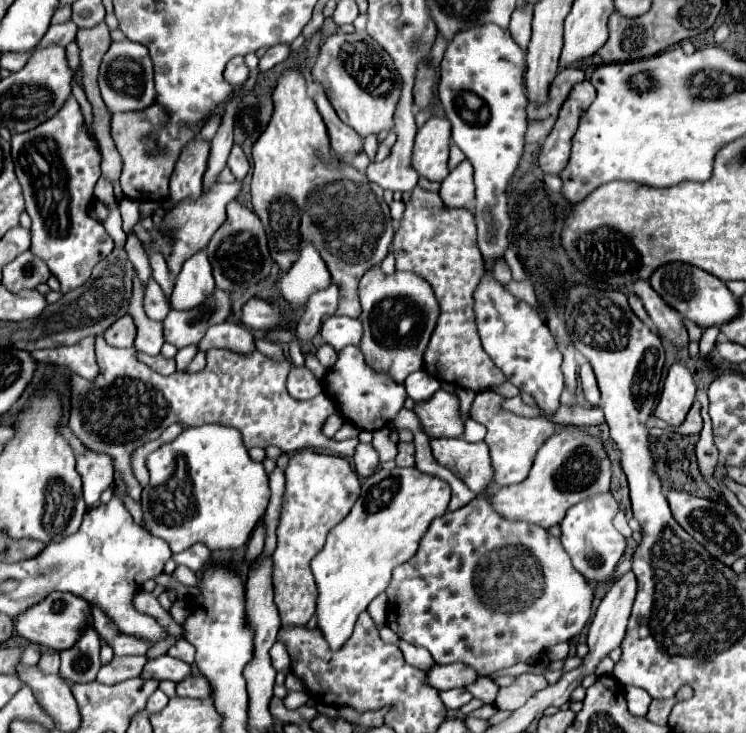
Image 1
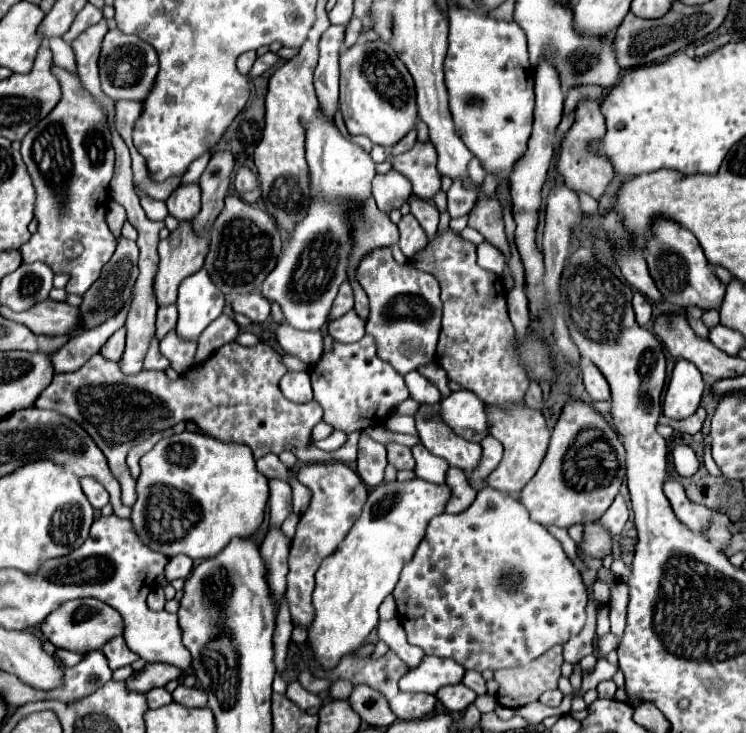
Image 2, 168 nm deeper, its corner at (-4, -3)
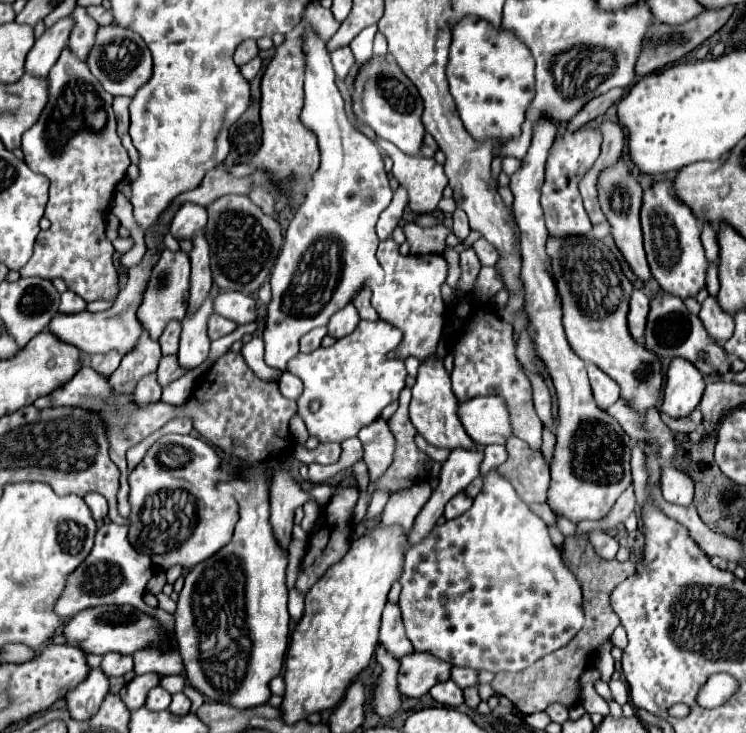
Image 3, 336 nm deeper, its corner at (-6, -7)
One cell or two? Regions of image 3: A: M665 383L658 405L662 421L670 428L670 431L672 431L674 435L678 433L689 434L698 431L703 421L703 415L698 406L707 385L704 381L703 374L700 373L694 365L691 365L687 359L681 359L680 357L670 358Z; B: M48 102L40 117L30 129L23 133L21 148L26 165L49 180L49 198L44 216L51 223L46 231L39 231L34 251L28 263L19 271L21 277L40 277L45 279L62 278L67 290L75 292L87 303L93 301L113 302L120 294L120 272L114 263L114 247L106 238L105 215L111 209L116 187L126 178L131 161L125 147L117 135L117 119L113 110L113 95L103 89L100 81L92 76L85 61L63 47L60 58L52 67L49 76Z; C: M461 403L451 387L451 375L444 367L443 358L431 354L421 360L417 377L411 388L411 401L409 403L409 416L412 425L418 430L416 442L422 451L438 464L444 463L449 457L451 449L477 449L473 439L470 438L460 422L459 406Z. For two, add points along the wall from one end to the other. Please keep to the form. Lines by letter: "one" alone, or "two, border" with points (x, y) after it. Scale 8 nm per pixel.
A: two, border (697, 408), (694, 408), (684, 416), (677, 417), (669, 416), (663, 411), (661, 412)
B: one
C: two, border (418, 437), (435, 446), (446, 447), (449, 450)

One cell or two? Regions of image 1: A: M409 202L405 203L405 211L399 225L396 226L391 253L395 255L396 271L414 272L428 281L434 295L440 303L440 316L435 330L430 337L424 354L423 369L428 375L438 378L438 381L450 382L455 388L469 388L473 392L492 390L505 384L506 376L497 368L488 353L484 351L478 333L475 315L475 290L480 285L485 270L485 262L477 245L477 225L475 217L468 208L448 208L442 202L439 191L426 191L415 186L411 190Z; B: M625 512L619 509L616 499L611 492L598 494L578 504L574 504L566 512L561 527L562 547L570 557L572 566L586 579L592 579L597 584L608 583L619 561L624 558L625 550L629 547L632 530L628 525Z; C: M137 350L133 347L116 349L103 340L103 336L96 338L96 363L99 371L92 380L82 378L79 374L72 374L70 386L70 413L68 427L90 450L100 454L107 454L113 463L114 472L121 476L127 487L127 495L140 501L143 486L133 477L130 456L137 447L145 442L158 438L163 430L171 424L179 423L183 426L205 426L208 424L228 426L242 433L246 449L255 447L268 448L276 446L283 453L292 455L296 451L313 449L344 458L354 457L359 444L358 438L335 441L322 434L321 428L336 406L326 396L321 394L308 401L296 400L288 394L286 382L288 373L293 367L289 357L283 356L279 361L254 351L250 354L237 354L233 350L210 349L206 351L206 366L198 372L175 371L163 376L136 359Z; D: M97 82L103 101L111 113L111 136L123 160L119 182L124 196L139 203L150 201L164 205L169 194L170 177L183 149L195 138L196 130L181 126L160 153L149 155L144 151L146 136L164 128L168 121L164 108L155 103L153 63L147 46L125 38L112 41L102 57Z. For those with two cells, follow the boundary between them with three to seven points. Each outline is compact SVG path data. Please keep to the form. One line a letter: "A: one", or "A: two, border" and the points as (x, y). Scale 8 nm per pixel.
A: one
B: two, border (619, 509), (614, 514), (611, 522), (627, 540)
C: one
D: two, border (154, 103), (142, 109), (115, 111), (111, 114)

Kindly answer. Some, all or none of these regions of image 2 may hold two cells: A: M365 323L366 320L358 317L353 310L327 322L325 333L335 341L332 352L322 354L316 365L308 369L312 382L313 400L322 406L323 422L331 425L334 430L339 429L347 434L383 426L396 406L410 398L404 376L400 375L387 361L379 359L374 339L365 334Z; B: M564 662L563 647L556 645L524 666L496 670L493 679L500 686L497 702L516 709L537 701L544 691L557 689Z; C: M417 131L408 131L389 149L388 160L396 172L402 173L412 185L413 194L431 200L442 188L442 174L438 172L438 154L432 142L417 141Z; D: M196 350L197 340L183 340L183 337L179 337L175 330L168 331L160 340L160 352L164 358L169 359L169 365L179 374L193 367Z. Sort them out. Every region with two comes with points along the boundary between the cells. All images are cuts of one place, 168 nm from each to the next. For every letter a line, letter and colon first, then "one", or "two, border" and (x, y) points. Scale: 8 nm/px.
A: two, border (365, 334), (354, 342), (335, 342)
B: one
C: two, border (416, 140), (404, 152), (393, 155), (389, 151)
D: one

